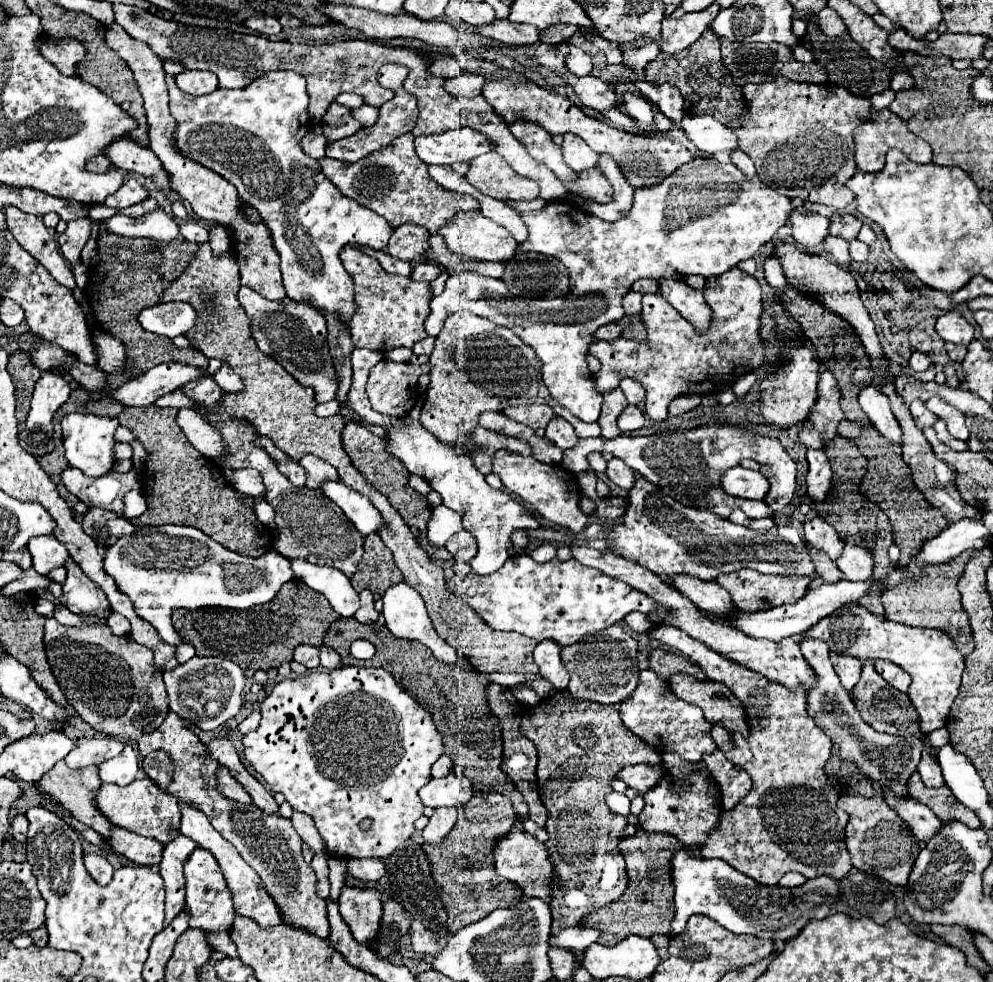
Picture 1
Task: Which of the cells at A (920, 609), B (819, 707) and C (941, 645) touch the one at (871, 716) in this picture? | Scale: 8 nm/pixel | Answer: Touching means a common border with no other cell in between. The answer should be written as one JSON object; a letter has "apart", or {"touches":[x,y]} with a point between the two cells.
{"A":"apart","B":{"touches":[879,730]},"C":{"touches":[916,712]}}

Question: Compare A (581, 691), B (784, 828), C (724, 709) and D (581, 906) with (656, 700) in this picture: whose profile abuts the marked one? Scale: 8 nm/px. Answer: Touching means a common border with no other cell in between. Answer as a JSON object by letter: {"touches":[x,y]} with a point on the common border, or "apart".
{"A":{"touches":[634,689]},"B":{"touches":[713,739]},"C":{"touches":[689,703]},"D":{"touches":[635,733]}}

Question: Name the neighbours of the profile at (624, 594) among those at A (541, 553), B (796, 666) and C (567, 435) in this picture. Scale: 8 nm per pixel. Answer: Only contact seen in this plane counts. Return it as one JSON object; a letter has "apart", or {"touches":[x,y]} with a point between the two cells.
{"A":{"touches":[540,562]},"B":{"touches":[621,581]},"C":"apart"}

